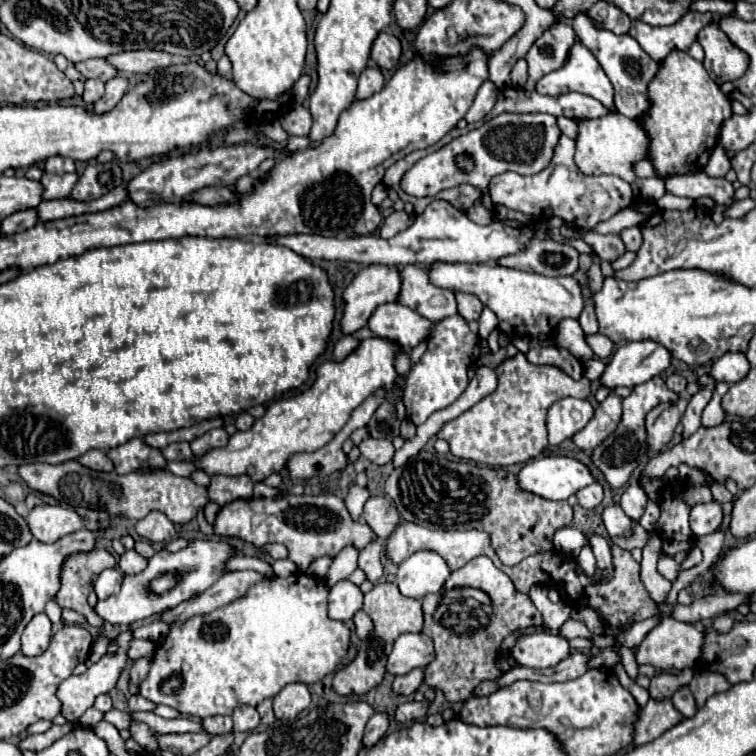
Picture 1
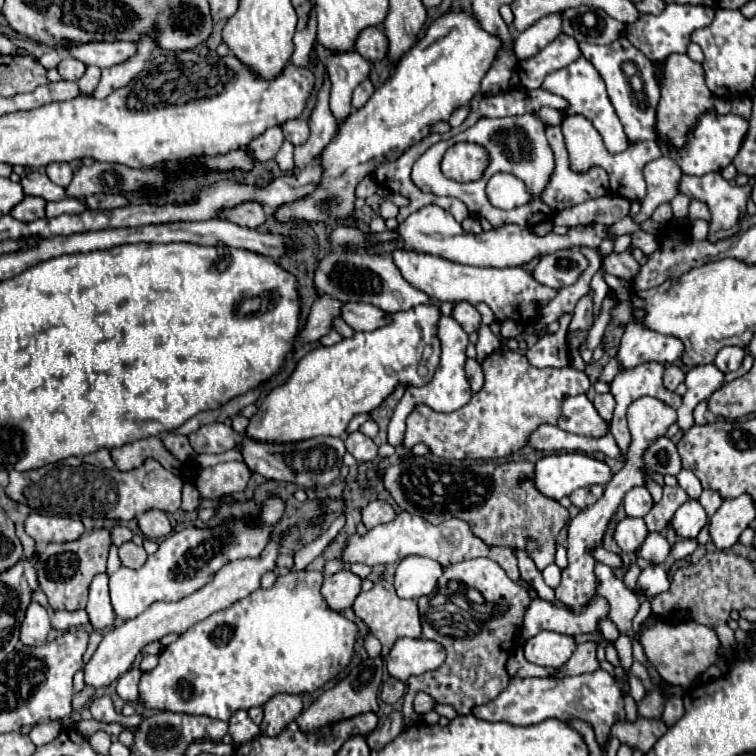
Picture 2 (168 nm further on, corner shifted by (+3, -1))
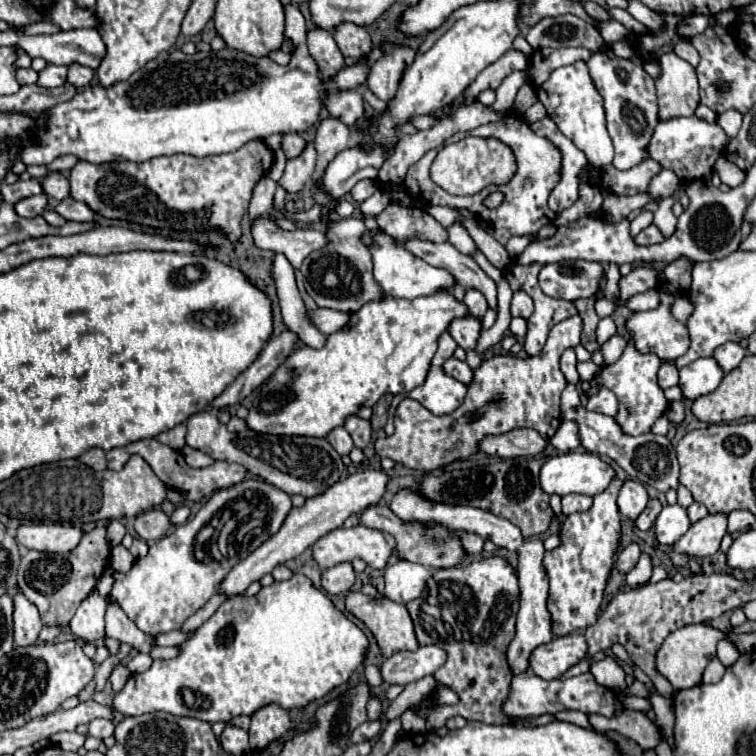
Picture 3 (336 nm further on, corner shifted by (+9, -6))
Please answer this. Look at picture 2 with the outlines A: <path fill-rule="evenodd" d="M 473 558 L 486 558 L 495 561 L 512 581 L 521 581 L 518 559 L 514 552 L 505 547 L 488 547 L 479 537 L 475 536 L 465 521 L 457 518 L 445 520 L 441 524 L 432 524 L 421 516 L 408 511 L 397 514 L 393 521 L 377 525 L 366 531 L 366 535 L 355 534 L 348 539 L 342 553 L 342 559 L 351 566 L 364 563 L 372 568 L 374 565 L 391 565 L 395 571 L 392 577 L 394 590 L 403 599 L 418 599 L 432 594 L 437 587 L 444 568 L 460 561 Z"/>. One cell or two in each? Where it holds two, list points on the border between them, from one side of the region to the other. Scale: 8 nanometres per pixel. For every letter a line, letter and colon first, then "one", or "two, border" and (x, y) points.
A: two, border (394, 565), (405, 556), (419, 554), (434, 558), (444, 567)

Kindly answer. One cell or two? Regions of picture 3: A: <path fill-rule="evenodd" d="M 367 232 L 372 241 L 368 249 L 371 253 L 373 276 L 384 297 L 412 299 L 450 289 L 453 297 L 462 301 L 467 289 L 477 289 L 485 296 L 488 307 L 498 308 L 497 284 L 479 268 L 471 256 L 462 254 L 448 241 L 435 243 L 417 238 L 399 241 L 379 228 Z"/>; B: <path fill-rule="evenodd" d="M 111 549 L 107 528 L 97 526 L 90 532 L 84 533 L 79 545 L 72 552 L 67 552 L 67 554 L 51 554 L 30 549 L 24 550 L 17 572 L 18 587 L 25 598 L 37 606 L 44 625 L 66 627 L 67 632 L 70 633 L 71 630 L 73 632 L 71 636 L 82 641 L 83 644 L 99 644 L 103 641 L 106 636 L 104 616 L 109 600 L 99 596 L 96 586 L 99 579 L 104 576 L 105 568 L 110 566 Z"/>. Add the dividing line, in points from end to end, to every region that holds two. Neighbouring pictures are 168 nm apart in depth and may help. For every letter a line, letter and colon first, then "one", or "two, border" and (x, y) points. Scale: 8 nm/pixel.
A: two, border (403, 241), (402, 243), (409, 251), (428, 263), (445, 269), (454, 279), (451, 289)
B: two, border (95, 589), (76, 608), (67, 623), (67, 627)

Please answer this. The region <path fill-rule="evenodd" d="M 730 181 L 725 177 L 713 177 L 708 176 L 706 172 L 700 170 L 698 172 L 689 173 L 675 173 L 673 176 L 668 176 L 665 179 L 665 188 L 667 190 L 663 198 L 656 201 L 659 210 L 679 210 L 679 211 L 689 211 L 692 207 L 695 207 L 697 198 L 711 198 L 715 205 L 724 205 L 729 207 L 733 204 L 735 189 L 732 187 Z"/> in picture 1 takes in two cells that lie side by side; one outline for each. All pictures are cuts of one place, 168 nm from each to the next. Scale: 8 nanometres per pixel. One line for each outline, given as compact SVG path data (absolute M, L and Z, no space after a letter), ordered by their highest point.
M706 172L675 173L665 179L665 188L670 194L692 199L711 198L715 205L729 207L733 204L735 189L725 177L708 176Z
M666 192L663 198L655 202L659 210L679 210L689 211L692 207L695 207L696 201L692 198L680 197L675 194Z

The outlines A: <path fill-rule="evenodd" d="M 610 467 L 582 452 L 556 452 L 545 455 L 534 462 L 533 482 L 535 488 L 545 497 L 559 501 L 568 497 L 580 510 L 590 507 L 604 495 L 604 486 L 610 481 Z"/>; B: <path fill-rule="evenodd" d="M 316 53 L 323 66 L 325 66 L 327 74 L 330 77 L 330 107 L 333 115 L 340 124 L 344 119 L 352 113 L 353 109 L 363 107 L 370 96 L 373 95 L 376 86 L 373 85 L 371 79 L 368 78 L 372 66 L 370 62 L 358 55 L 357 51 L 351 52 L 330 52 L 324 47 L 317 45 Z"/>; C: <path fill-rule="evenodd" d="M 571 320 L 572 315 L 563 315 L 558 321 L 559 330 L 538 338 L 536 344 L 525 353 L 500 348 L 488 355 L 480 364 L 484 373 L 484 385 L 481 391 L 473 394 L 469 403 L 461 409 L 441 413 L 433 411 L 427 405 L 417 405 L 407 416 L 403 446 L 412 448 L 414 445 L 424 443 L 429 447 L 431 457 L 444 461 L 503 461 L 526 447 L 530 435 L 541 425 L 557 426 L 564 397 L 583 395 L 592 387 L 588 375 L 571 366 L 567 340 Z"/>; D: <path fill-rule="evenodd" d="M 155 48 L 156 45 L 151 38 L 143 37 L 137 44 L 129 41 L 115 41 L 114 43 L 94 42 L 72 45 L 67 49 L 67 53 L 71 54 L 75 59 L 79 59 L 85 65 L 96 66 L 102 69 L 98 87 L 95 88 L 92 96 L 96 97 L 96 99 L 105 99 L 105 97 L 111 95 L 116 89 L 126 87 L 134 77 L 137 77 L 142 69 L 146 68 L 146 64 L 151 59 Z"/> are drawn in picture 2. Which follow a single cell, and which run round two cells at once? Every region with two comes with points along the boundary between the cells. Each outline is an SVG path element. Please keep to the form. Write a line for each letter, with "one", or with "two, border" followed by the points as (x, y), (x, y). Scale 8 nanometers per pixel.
A: two, border (603, 486), (600, 484), (582, 486), (577, 488), (568, 497)
B: two, border (367, 78), (351, 93), (351, 106), (353, 108)
C: two, border (525, 353), (526, 359), (539, 368), (546, 366), (557, 368), (570, 366)
D: two, border (136, 44), (136, 52), (132, 56), (123, 62), (113, 64), (102, 70)

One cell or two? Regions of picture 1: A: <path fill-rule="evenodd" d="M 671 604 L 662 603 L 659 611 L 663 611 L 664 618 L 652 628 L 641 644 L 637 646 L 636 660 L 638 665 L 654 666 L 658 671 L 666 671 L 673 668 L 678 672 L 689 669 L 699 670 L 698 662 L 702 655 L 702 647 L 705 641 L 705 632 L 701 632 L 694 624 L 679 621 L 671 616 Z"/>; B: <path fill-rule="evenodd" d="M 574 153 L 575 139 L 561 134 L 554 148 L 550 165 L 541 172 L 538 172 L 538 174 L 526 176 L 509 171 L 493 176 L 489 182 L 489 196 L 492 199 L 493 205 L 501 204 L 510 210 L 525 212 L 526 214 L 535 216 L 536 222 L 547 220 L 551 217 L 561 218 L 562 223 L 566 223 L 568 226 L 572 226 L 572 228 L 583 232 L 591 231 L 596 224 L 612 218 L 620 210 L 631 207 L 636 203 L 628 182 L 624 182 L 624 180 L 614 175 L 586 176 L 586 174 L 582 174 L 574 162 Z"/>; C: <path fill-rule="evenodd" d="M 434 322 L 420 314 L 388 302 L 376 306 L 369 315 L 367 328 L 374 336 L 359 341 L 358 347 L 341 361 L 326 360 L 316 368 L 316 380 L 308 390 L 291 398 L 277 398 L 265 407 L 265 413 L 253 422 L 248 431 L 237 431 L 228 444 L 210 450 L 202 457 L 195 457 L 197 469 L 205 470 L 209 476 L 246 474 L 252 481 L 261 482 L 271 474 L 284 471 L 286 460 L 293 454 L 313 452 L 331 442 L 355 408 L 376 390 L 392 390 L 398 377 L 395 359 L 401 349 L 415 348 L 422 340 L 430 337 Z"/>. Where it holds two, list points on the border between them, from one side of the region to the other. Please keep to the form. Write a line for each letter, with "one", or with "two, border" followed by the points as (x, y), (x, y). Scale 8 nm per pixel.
A: one
B: one
C: two, border (374, 335), (395, 341), (403, 348)

